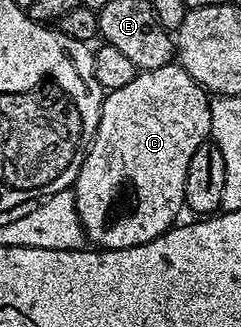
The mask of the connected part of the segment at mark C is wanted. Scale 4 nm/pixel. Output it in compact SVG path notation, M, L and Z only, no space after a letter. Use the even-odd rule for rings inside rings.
M172 61L161 69L139 71L129 84L103 97L101 117L91 148L75 178L75 208L88 244L105 251L145 245L163 235L180 218L185 204L185 173L189 161L211 133L211 99L184 67Z

